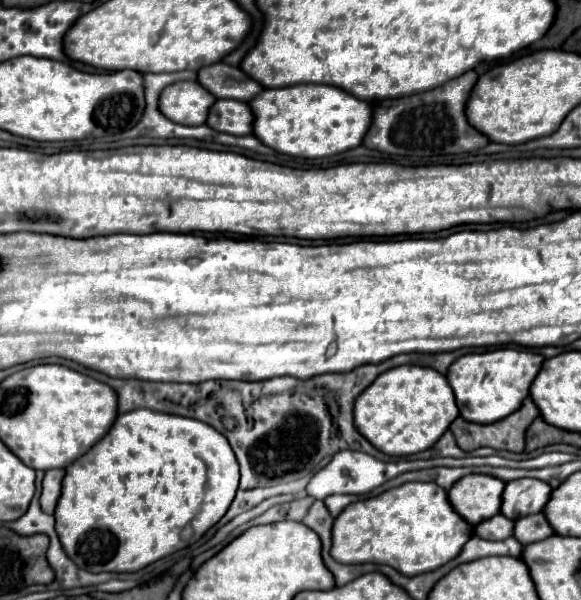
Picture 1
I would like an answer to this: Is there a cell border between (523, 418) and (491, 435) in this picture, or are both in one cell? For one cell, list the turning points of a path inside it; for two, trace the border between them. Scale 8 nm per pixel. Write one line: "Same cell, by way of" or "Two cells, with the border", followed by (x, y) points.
Same cell, by way of (503, 426)

